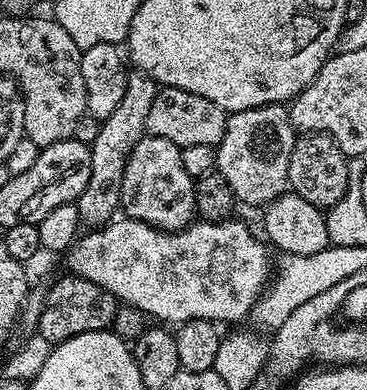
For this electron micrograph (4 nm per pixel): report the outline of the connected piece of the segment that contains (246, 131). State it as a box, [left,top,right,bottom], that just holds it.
[216,103,296,209]

